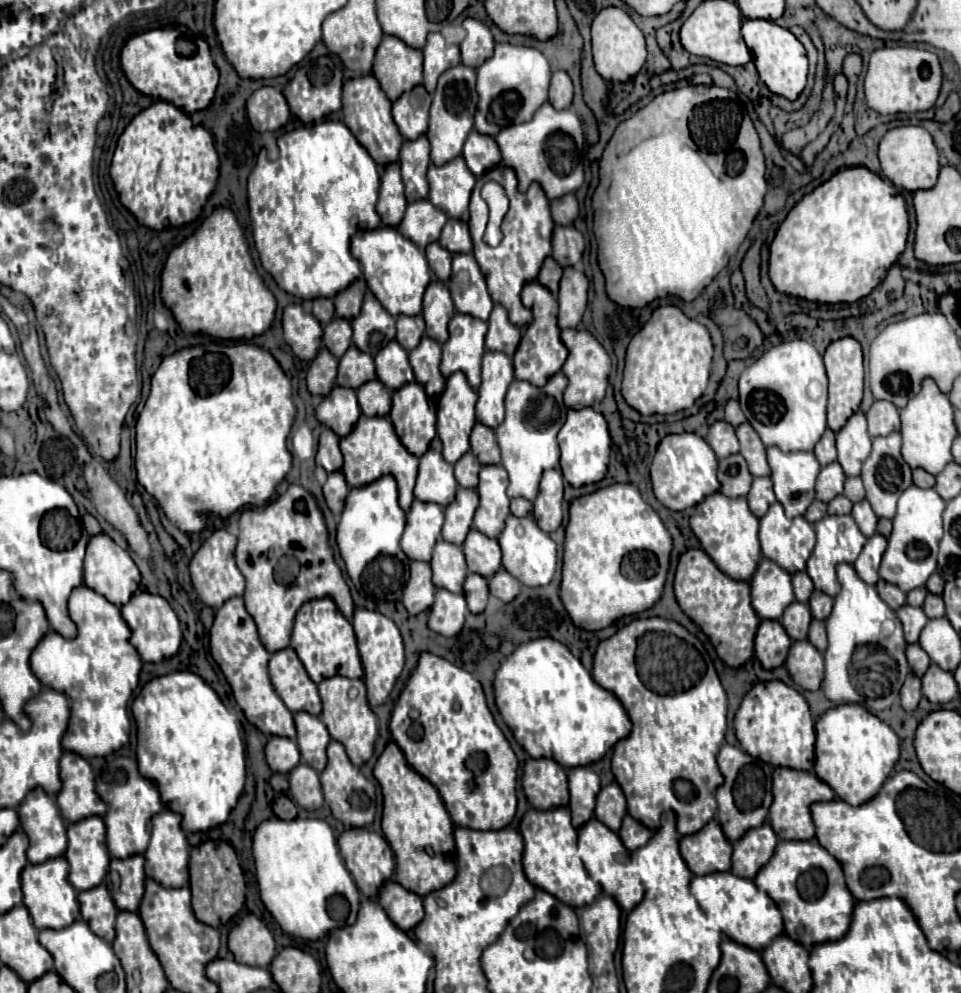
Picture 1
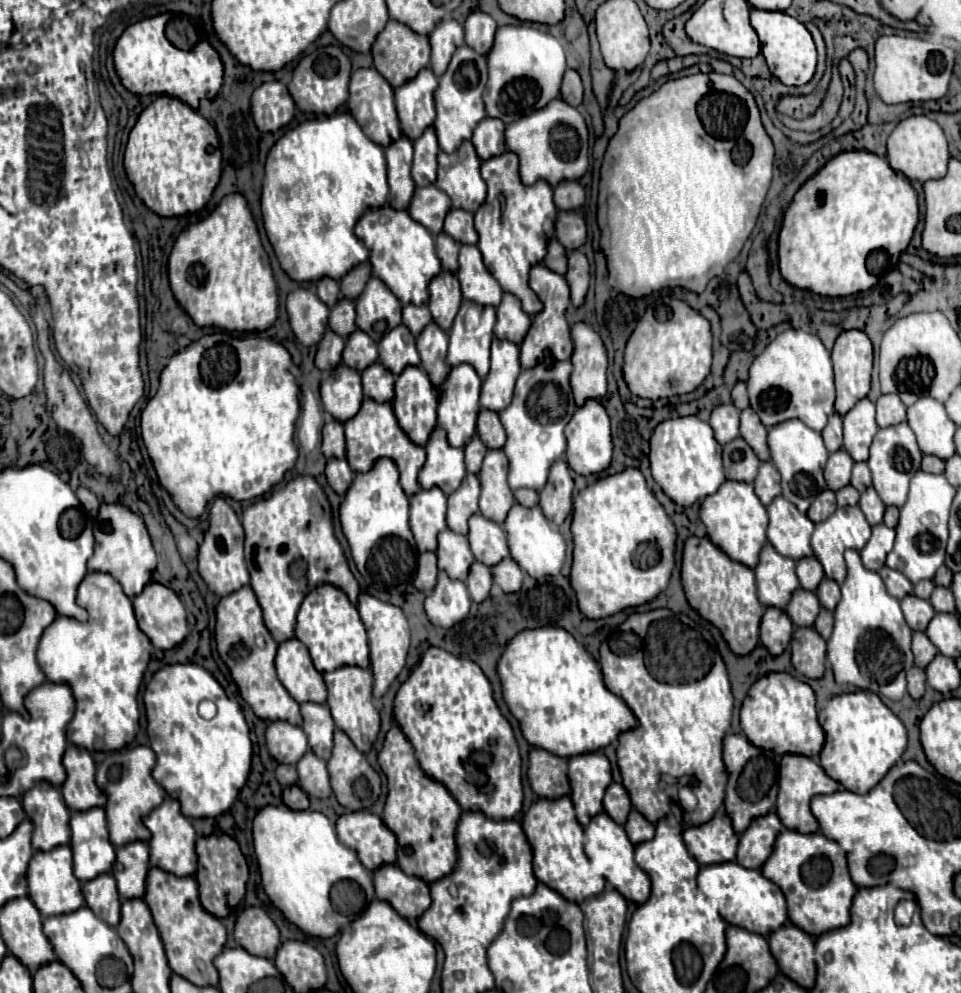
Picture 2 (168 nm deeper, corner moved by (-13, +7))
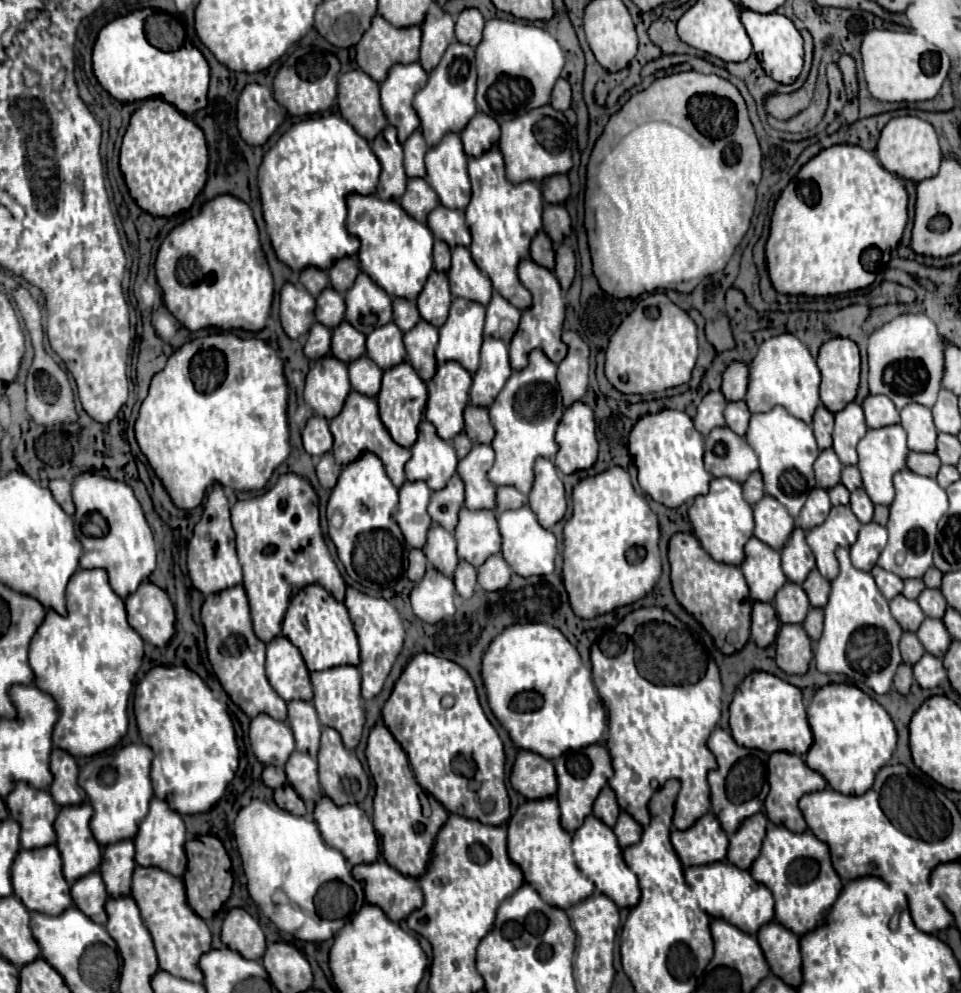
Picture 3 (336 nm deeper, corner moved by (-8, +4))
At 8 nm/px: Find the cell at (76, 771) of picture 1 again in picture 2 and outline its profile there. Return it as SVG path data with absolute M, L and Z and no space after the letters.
M69 745L63 755L63 767L67 771L67 779L61 785L61 793L71 811L105 805L107 797L103 797L95 785L95 763L85 749Z

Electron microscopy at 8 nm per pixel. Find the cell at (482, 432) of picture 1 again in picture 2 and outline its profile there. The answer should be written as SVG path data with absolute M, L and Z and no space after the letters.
M489 409L479 411L477 433L489 449L501 449L505 443L505 431L503 431L503 425L495 411L489 411Z

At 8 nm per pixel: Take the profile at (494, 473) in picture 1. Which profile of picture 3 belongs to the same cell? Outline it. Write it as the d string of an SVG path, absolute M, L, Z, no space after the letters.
M476 444L470 454L458 462L458 474L466 484L468 510L496 510L496 486L488 480L492 464L494 450L486 444Z

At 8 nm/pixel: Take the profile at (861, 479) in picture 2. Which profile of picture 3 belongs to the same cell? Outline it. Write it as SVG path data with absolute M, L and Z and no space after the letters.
M844 466L844 470L842 470L842 484L844 484L850 492L858 490L858 488L862 486L860 470L858 470L856 466Z

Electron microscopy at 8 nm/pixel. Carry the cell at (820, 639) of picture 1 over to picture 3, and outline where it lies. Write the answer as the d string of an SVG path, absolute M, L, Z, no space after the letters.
M810 608L810 612L808 612L802 626L808 632L808 636L816 642L822 636L822 628L824 628L824 612L822 612L822 608Z

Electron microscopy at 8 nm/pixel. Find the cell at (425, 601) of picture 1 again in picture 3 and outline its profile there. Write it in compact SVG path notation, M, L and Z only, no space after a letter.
M410 550L410 554L408 554L408 570L406 570L408 578L414 584L418 584L418 580L422 580L424 572L426 572L426 556L424 556L424 552L422 550Z

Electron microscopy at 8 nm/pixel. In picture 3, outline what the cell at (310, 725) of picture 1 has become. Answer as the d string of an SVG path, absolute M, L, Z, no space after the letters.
M292 700L288 702L288 722L296 738L296 750L316 758L322 732L322 724L318 726L316 708L304 700Z

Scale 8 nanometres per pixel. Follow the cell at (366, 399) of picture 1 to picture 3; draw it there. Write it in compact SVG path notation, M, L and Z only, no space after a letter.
M368 356L354 360L348 366L348 370L350 370L352 388L356 392L372 396L372 398L378 396L378 388L382 386L382 370Z

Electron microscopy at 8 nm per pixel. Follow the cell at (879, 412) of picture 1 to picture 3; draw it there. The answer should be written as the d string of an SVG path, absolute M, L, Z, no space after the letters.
M868 396L862 408L868 428L884 428L900 422L900 412L888 396Z

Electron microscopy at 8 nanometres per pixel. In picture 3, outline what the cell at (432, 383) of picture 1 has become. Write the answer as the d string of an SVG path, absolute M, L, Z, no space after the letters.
M420 320L410 332L404 334L404 344L408 352L408 360L412 368L422 376L422 380L430 382L436 372L436 346L438 346L438 328Z

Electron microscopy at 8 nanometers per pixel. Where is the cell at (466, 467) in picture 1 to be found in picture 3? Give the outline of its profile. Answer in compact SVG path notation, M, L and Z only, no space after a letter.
M462 432L462 434L458 434L454 440L452 440L452 444L454 444L454 448L456 448L456 454L462 458L462 456L466 456L466 452L470 452L470 448L474 446L472 442L470 442L470 438Z

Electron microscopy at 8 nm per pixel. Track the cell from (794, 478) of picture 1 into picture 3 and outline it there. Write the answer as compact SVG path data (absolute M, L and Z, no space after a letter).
M772 408L766 414L752 414L746 442L752 446L760 460L760 472L764 476L766 492L782 502L788 508L790 516L796 518L806 502L808 492L816 486L812 466L820 450L816 446L812 426L790 416L790 412L786 412L784 408Z

